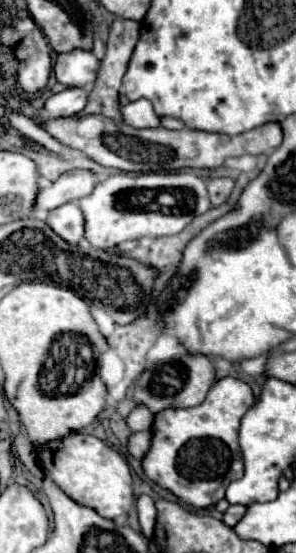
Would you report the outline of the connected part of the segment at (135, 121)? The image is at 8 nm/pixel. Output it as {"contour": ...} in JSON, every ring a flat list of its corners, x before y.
{"contour":[[139,99,121,107,121,117,131,127,157,127,159,117,153,111,153,105,147,99]]}

